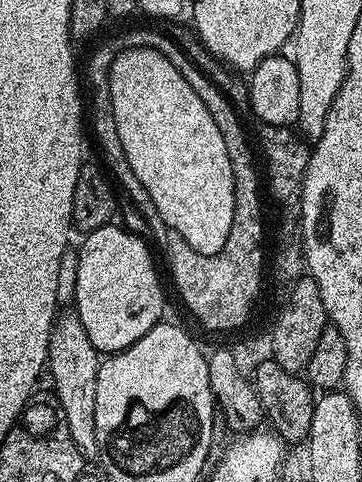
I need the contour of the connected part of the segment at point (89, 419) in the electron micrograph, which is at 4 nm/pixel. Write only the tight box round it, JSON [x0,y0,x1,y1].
[47,314,100,463]

